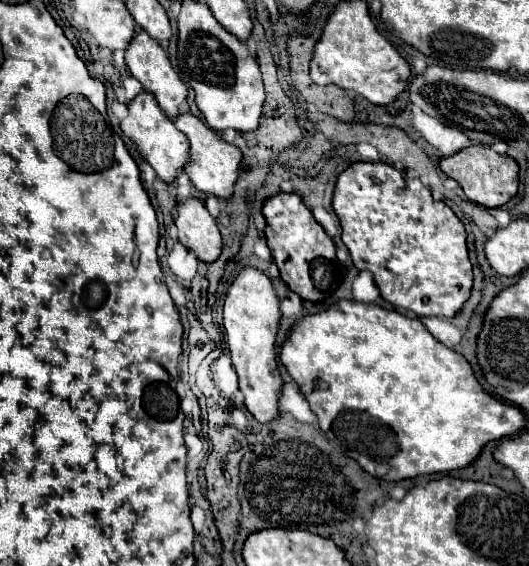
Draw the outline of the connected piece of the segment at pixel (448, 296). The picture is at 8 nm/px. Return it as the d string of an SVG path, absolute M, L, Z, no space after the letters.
M353 163L337 179L333 209L343 227L347 245L357 269L373 273L381 297L395 309L413 311L419 317L455 317L467 303L473 287L473 271L467 253L467 231L461 219L443 203L431 197L431 191L419 181L407 177L387 163Z

